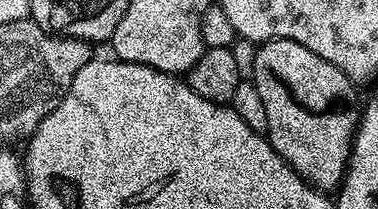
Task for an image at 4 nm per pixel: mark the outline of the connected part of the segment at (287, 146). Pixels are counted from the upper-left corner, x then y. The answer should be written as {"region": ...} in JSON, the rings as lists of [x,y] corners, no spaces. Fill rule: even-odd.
{"region":[[[279,37],[277,41],[265,41],[254,55],[252,85],[258,87],[262,103],[266,103],[266,136],[278,151],[281,159],[303,177],[309,185],[320,191],[336,191],[348,170],[348,156],[352,153],[352,141],[356,138],[356,127],[360,123],[361,110],[356,109],[354,82],[334,63],[326,63],[322,55],[314,55],[310,47]]]}

